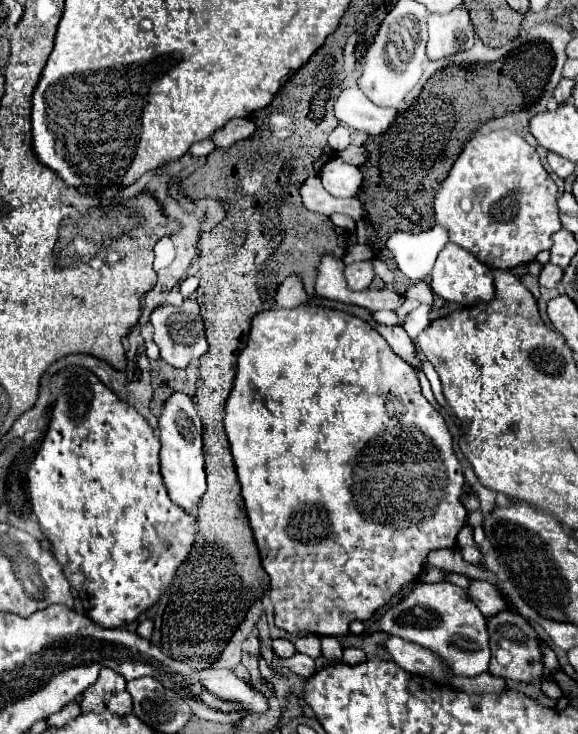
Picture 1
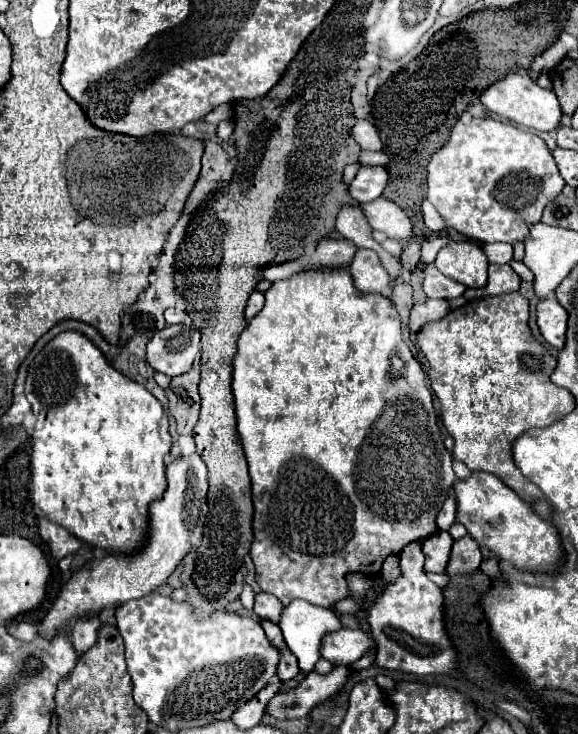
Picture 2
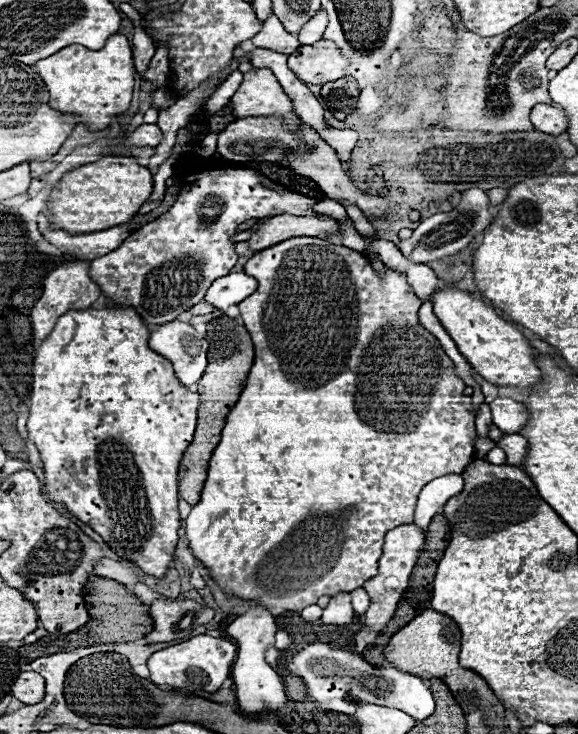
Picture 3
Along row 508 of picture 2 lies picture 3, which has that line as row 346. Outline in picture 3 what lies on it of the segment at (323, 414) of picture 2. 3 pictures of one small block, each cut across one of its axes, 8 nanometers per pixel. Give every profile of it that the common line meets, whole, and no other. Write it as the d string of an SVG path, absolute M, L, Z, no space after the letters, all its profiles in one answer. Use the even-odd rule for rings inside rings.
M312 236L288 238L266 250L256 252L246 262L244 272L256 278L258 282L256 292L250 294L244 302L240 302L240 314L246 330L252 336L256 358L240 400L226 416L226 426L222 430L220 444L216 446L210 458L210 468L208 468L206 486L202 490L202 498L192 508L190 516L184 522L186 522L186 536L190 540L194 558L204 568L208 568L212 580L222 588L226 596L256 602L272 610L270 614L280 616L288 610L302 612L306 606L316 604L320 596L334 596L338 592L350 592L350 590L362 588L362 584L368 578L376 576L386 532L396 526L410 524L414 520L414 502L422 486L426 486L426 482L438 476L464 472L464 468L474 460L476 430L474 430L472 398L464 396L466 384L456 376L454 362L438 346L438 340L428 330L422 330L422 326L418 324L418 310L422 302L412 294L404 274L386 270L384 276L378 276L366 256L346 246L336 246L328 240L320 240Z

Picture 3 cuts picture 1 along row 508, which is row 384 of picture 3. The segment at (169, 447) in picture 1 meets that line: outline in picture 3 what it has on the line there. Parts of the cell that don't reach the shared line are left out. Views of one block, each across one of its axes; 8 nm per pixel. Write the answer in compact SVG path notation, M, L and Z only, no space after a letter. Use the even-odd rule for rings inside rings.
M180 320L166 322L150 332L148 344L172 362L178 380L186 388L194 386L202 378L208 342L190 324Z

